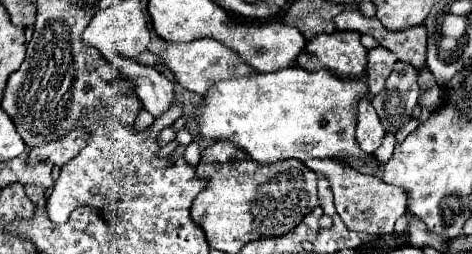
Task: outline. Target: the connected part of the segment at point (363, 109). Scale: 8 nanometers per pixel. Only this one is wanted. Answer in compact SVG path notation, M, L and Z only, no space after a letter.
M370 100L360 102L360 114L358 114L358 126L356 126L356 144L366 152L374 154L376 148L382 144L386 130L378 120L376 110L372 108Z

